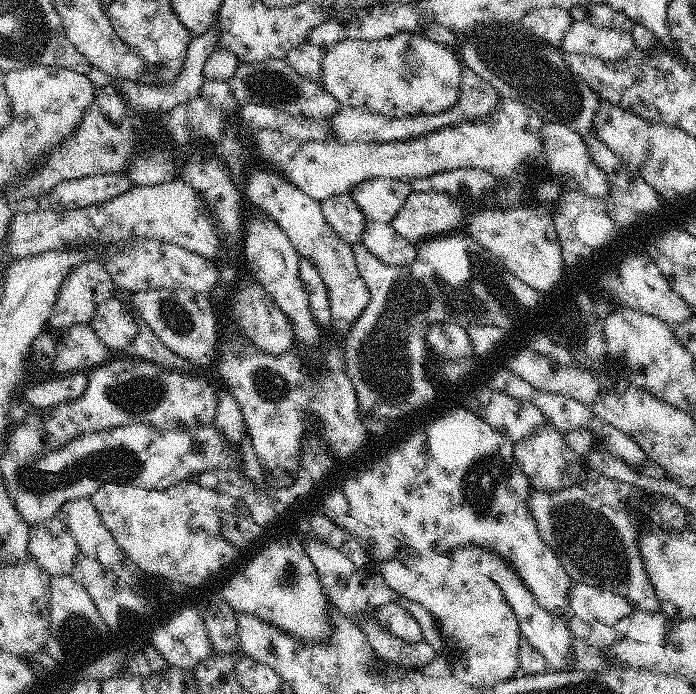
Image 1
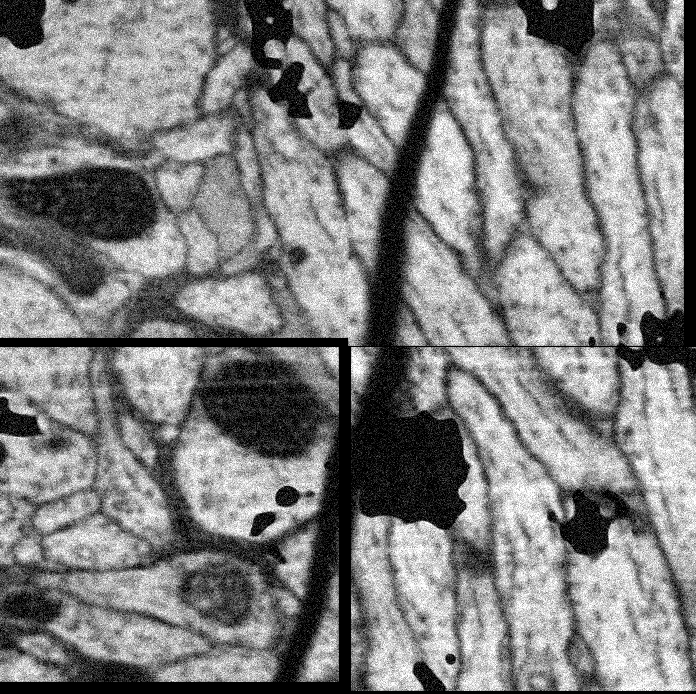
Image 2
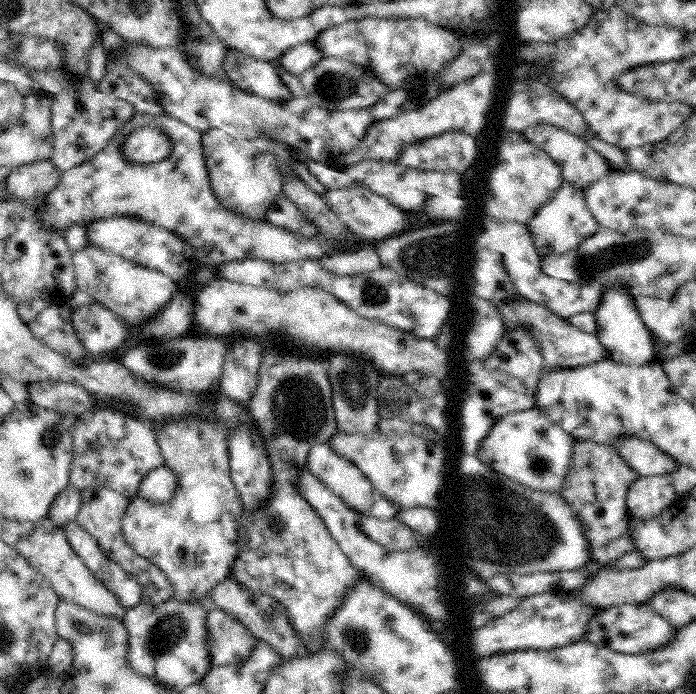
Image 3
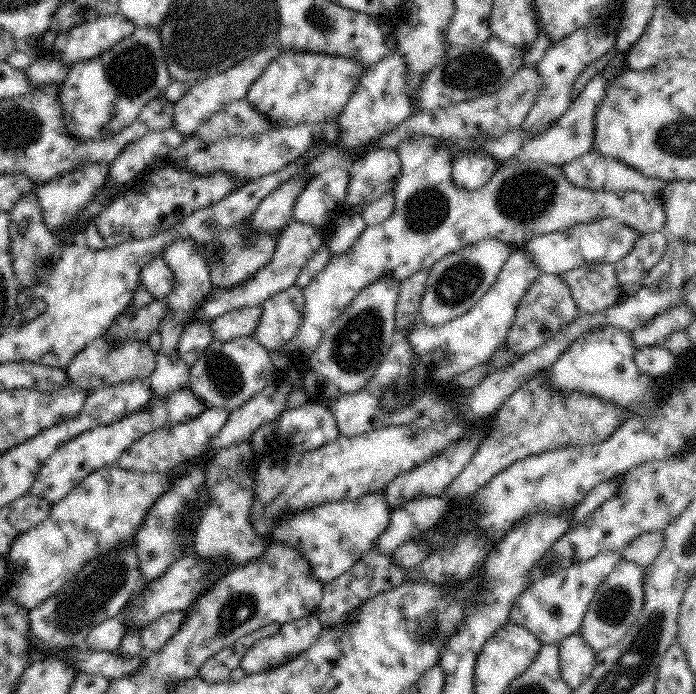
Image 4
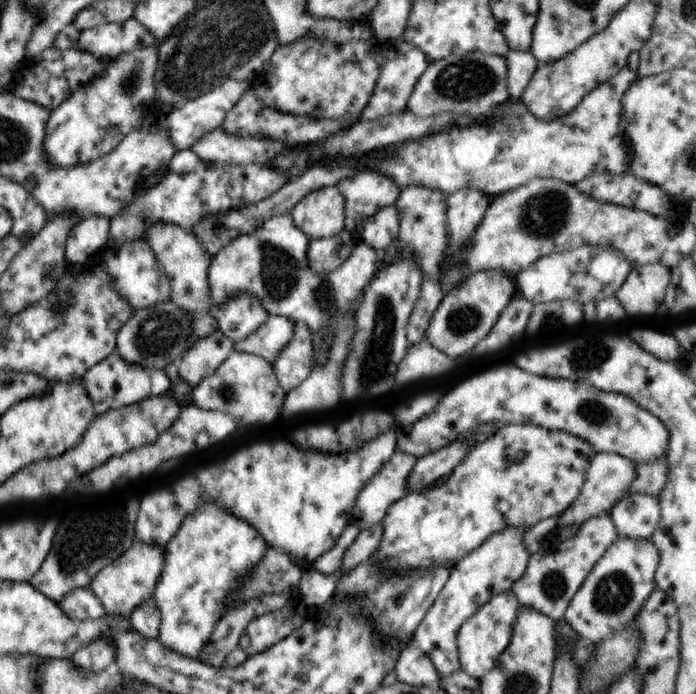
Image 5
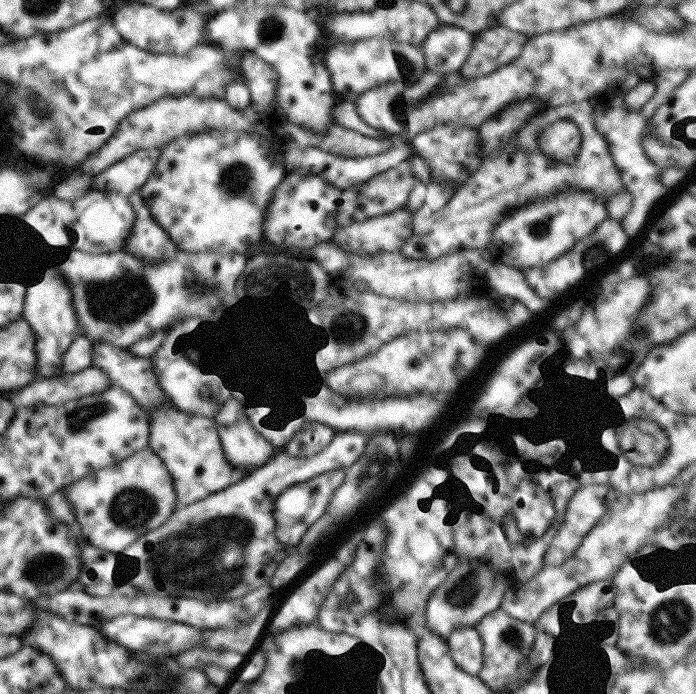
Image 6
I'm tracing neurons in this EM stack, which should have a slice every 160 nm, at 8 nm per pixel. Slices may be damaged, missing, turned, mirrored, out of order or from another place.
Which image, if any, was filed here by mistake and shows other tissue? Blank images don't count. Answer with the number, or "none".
2

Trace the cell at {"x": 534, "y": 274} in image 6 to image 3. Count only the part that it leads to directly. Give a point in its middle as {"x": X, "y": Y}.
{"x": 135, "y": 294}

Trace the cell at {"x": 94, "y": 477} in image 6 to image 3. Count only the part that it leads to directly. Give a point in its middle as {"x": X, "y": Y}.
{"x": 523, "y": 446}

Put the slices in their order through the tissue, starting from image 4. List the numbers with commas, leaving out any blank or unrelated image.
4, 5, 1, 3, 6

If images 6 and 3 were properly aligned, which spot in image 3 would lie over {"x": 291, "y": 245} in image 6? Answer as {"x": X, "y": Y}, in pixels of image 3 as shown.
{"x": 431, "y": 215}

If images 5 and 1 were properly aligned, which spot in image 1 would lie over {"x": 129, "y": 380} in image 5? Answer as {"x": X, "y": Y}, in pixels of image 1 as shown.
{"x": 568, "y": 332}

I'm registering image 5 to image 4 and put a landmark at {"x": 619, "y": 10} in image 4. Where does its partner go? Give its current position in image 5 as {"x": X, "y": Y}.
{"x": 622, "y": 21}

